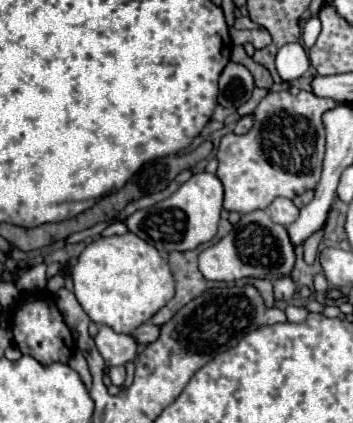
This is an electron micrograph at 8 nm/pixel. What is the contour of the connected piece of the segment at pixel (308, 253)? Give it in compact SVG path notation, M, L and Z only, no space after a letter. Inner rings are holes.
M323 226L321 230L317 230L317 232L313 232L313 234L305 240L305 262L307 262L307 264L313 264L313 260L315 260L315 256L317 256L317 246L319 246L319 242L321 242L321 238L323 238L323 230L325 230L325 226Z

